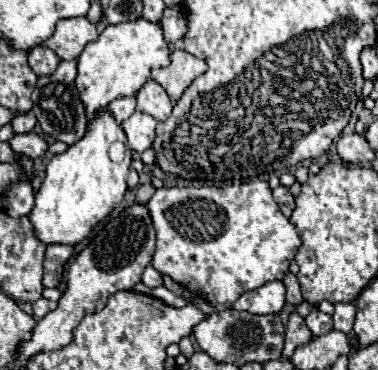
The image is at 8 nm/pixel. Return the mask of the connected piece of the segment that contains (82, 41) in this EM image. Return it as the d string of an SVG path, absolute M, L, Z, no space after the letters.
M68 18L56 24L56 32L44 42L62 60L78 58L84 46L98 38L96 26L88 18Z

